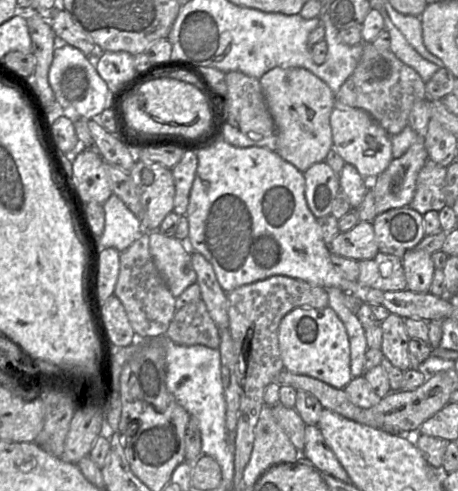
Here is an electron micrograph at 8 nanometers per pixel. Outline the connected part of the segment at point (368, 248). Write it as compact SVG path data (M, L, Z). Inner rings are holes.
M359 222L348 232L340 232L329 244L331 253L356 261L374 258L379 252L372 222Z

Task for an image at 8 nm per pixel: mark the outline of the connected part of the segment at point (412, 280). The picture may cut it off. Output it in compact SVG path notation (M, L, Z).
M411 249L402 257L407 289L416 293L430 292L435 266L431 254L421 249Z

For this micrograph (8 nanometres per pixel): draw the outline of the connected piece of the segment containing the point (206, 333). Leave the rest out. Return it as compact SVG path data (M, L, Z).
M200 298L176 310L165 336L182 346L204 345L219 349L220 329Z

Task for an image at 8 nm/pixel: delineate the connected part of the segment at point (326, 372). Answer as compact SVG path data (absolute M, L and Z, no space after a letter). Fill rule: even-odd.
M330 306L290 311L280 322L278 341L284 370L312 377L336 389L344 389L353 379L348 334Z

